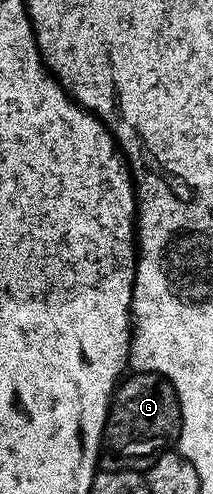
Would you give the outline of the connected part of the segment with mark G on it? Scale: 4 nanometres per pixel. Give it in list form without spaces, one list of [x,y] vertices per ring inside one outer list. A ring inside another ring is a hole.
[[[133,372],[118,383],[109,407],[99,464],[107,472],[141,472],[176,445],[181,403],[171,381],[154,372]]]

